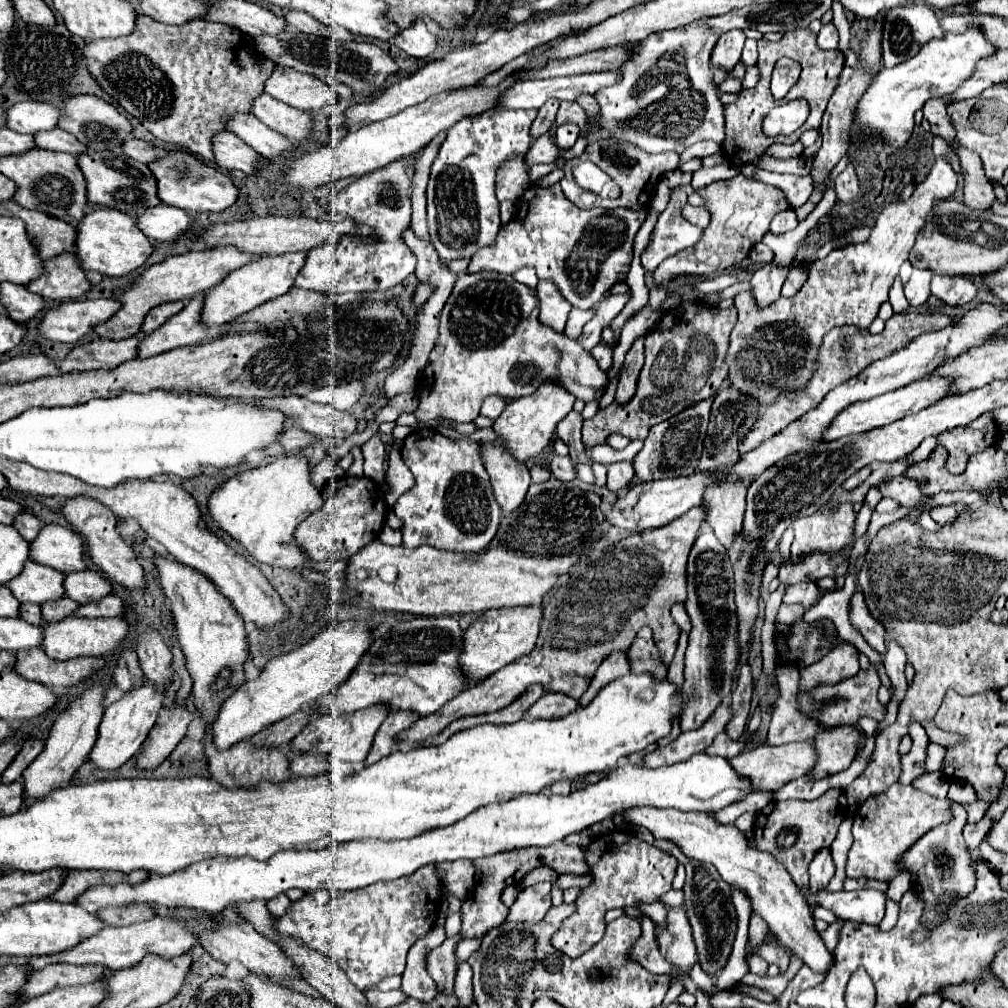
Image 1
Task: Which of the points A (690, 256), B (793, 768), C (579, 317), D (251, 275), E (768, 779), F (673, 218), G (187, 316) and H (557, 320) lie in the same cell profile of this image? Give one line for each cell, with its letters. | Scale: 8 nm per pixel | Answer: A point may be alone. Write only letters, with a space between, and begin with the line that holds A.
A
B E
C
D
F
G
H

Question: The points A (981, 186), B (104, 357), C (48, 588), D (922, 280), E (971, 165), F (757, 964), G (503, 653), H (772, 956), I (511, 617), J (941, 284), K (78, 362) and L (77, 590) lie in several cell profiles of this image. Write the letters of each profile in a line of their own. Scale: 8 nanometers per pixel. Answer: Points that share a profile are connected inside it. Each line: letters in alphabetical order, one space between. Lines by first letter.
A E
B K
C
D
F
G I
H
J
L

